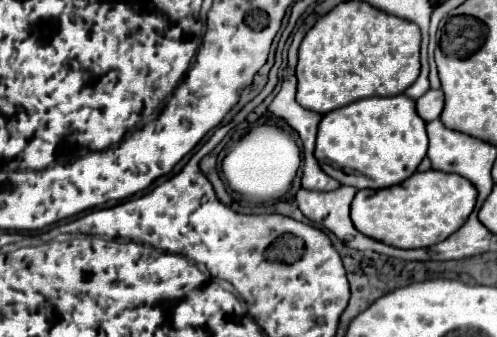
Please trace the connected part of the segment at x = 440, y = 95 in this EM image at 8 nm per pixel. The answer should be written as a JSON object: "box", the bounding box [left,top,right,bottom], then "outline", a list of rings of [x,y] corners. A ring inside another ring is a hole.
{"box":[416,90,444,122],"outline":[[[428,90],[420,100],[416,100],[416,110],[424,122],[432,122],[440,118],[444,110],[444,92],[442,90]]]}

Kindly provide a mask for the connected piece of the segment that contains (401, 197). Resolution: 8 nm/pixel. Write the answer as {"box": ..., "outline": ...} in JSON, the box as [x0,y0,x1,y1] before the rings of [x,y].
{"box":[352,170,476,248],"outline":[[[442,170],[416,172],[398,186],[358,190],[352,200],[352,222],[366,236],[396,248],[428,248],[446,240],[468,220],[476,206],[476,188],[470,180]]]}

